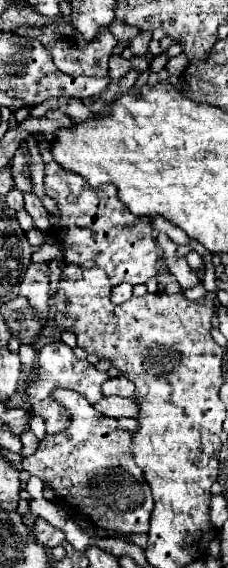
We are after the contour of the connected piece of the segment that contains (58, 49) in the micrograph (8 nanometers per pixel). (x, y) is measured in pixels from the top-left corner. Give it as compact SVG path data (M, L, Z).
M66 21L64 25L56 25L56 27L54 25L52 27L18 27L16 33L20 33L22 37L38 39L42 45L46 45L52 53L54 65L70 77L82 77L82 75L104 77L108 73L108 57L118 43L108 29L102 29L102 33L94 41L88 43L88 41L84 41L84 37L76 29L72 29L70 21Z

